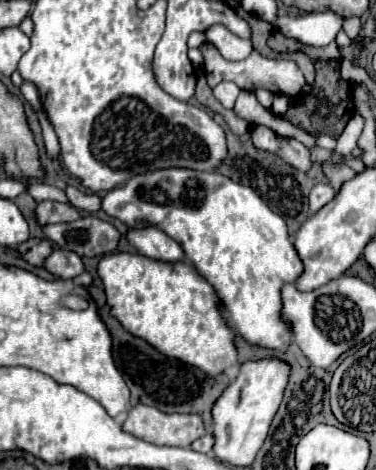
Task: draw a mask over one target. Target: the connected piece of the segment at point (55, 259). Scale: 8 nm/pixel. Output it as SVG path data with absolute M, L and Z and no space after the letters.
M55 249L45 261L45 269L61 279L75 279L85 271L81 257L65 249Z

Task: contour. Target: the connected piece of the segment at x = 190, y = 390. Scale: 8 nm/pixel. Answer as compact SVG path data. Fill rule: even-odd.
M89 287L87 291L89 291L91 299L97 303L99 315L113 337L113 359L115 359L115 365L121 371L127 387L131 389L131 405L143 403L149 407L157 407L163 413L197 413L203 417L205 427L209 429L211 427L211 407L213 407L215 399L221 395L221 391L227 387L227 377L221 375L221 379L213 379L213 377L205 375L203 371L193 369L177 359L163 357L149 343L145 343L139 337L133 337L123 327L119 327L119 323L107 313L105 293L101 287Z

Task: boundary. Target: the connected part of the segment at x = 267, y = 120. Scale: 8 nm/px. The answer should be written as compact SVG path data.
M241 91L237 101L235 101L235 115L239 115L241 119L247 119L249 123L255 123L255 125L265 125L269 129L273 129L275 133L283 135L283 137L295 137L297 141L305 143L309 149L313 149L317 143L315 143L315 137L301 131L299 127L291 125L289 121L273 115L271 111L263 109L263 105L257 101L255 93L253 91Z

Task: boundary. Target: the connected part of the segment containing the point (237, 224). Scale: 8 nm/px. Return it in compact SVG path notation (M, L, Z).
M177 167L159 169L133 175L121 187L107 191L101 209L109 217L127 223L131 229L157 227L175 239L183 247L187 261L191 261L193 267L219 293L227 309L225 319L235 329L235 333L243 335L249 343L257 343L273 351L285 351L291 341L291 333L289 327L281 321L281 287L283 283L295 283L303 271L303 263L289 239L285 221L275 215L251 187L235 183L221 173L203 173Z

